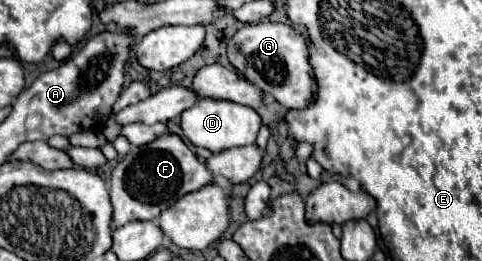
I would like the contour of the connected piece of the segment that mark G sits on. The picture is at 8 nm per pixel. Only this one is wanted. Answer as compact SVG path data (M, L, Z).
M263 20L259 24L245 24L227 44L229 62L263 92L275 96L275 100L291 110L307 108L317 94L313 66L309 62L307 40L299 30L289 24L277 24Z

